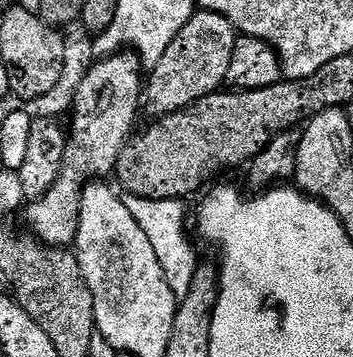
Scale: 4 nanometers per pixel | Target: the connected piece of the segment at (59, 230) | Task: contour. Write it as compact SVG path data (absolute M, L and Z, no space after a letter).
M135 52L98 59L82 80L69 113L71 130L69 126L69 145L63 172L40 198L26 203L26 229L44 246L67 248L74 243L84 185L92 180L107 180L107 177L110 179L114 175L117 160L136 129L135 117L139 110L141 114L144 90L145 73Z

